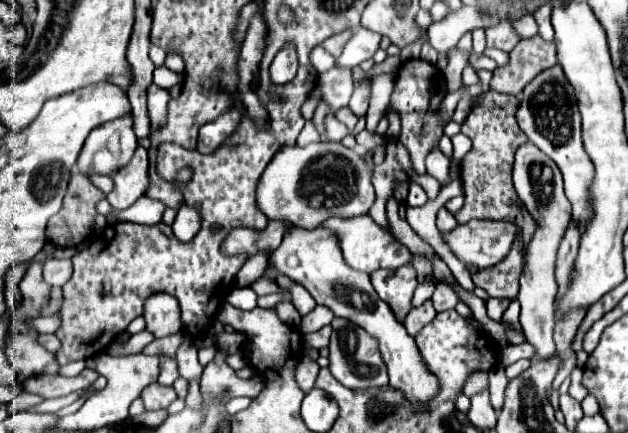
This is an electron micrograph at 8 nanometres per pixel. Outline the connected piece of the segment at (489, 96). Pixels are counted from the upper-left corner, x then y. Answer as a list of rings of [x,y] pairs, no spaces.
[[[484,93],[480,105],[476,105],[470,115],[466,117],[466,121],[462,123],[462,133],[466,137],[472,139],[472,149],[466,153],[466,157],[462,159],[462,183],[464,183],[464,207],[456,213],[456,221],[458,223],[468,223],[472,219],[498,219],[498,221],[514,221],[520,227],[520,237],[524,241],[526,248],[531,241],[534,229],[534,217],[530,217],[530,213],[526,213],[526,207],[520,207],[520,201],[516,197],[516,189],[512,185],[512,163],[514,163],[514,153],[518,149],[518,145],[522,145],[524,141],[528,141],[528,137],[520,131],[518,123],[516,123],[516,113],[518,109],[518,99],[512,95],[502,95],[502,93]]]

